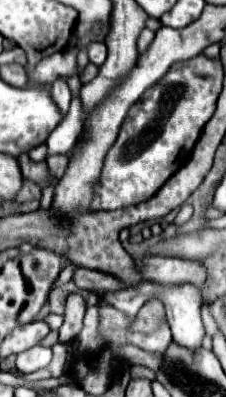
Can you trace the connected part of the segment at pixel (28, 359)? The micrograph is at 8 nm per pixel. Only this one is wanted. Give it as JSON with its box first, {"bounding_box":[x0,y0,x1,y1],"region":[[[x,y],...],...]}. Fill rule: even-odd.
{"bounding_box":[16,345,52,373],"region":[[[36,345],[36,347],[16,355],[16,369],[20,373],[34,373],[34,371],[46,367],[50,363],[50,359],[52,359],[52,349]]]}

